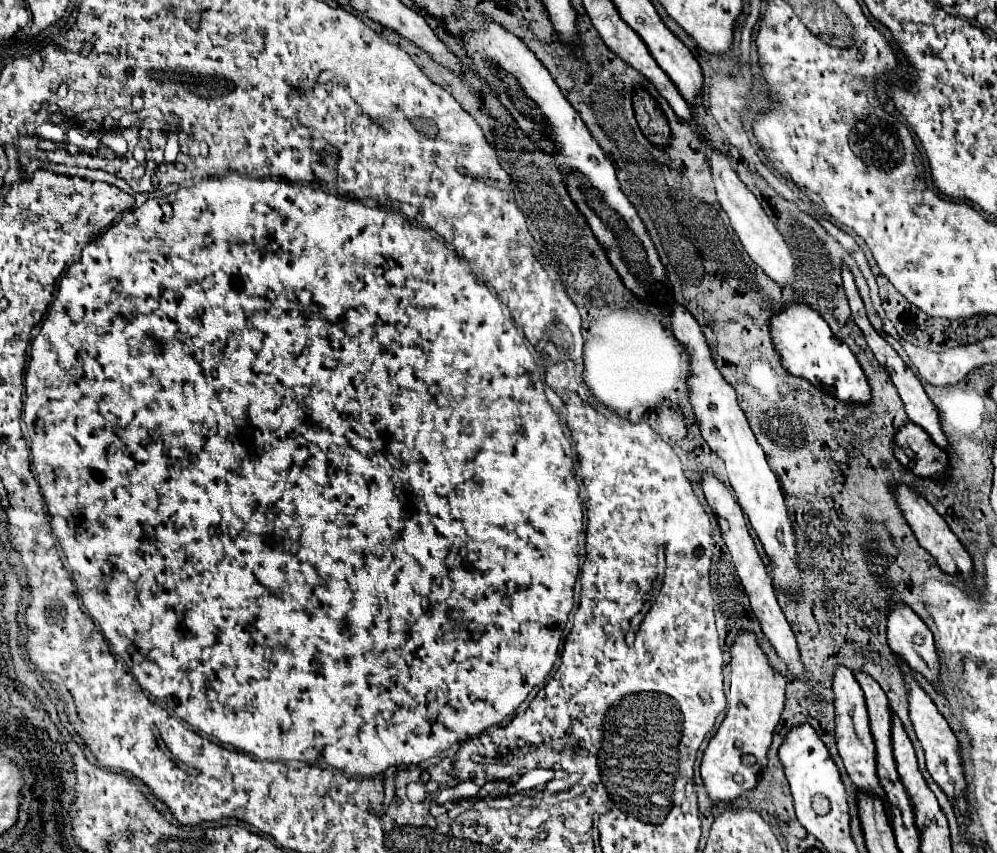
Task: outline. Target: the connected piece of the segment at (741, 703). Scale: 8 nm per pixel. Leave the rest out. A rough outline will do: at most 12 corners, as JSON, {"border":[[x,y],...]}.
{"border":[[757,636],[731,646],[727,716],[701,762],[713,800],[759,782],[787,680]]}

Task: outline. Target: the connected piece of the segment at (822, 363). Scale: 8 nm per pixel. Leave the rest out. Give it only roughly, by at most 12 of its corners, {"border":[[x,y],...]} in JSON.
{"border":[[791,302],[771,314],[787,372],[843,402],[867,404],[857,358],[819,312]]}

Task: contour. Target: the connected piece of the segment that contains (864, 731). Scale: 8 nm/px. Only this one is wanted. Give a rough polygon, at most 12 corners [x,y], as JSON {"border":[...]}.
{"border":[[835,670],[835,742],[857,788],[885,792],[875,770],[865,698]]}

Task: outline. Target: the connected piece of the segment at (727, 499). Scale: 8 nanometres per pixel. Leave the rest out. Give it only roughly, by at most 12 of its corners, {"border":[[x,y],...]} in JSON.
{"border":[[721,480],[701,486],[763,634],[801,678],[795,636],[773,580]]}

